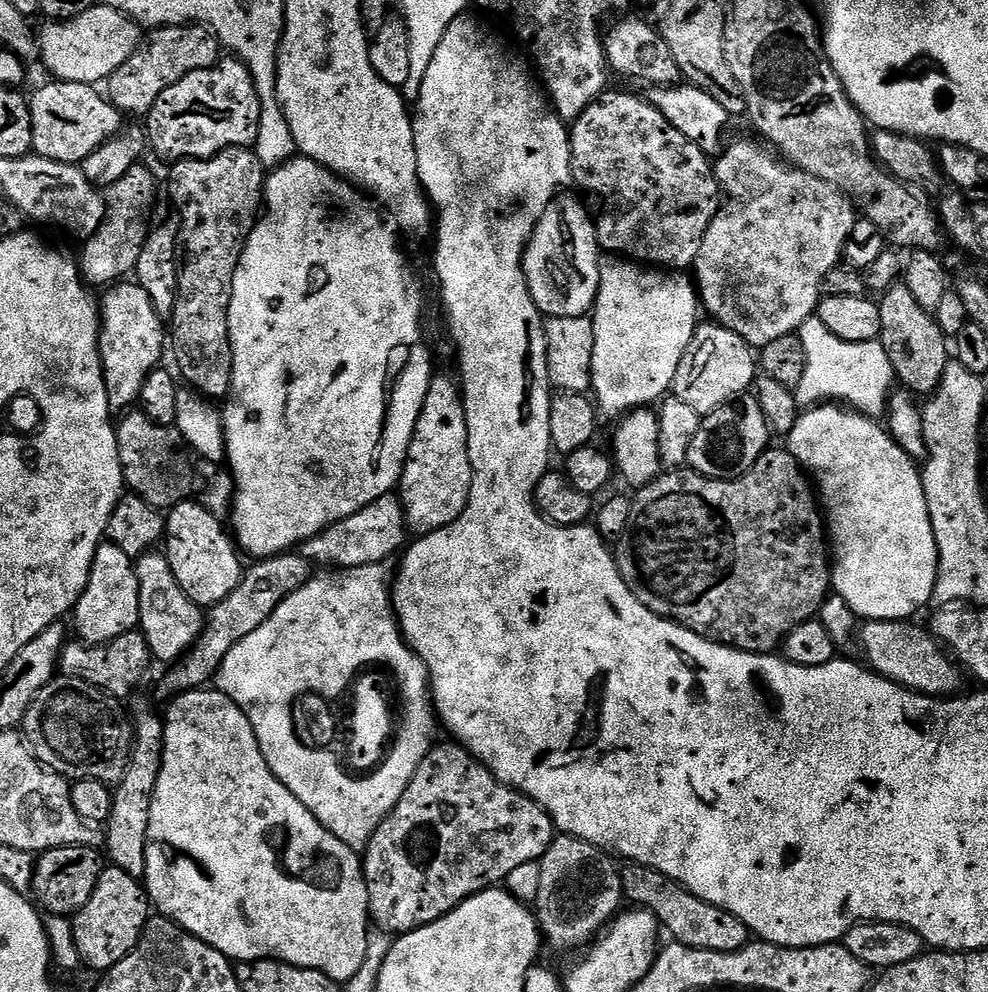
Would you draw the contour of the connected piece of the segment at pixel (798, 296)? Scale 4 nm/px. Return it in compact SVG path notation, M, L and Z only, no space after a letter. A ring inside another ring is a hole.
M731 143L720 153L714 167L723 200L715 218L710 222L710 230L706 230L706 238L702 238L702 247L698 249L698 258L694 265L694 283L703 311L705 308L715 323L721 324L726 330L734 330L734 334L741 336L756 350L765 348L770 342L778 342L778 338L799 333L800 327L816 314L816 308L822 299L826 274L830 274L830 270L834 270L841 263L844 243L858 219L858 212L852 201L837 188L830 186L830 182L822 182L822 178L814 178L814 174L806 174L801 168L789 166L775 155L772 156L767 156L756 144Z

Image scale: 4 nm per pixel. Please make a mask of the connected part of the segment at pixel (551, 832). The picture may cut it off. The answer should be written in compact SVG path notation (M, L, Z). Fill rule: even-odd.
M437 743L428 751L426 758L422 758L418 770L414 770L414 778L410 778L410 786L406 786L406 790L400 801L394 806L394 810L388 812L388 817L378 826L378 830L374 830L367 848L363 849L362 863L364 866L364 881L368 887L368 914L371 923L375 927L377 924L380 927L377 929L381 933L403 934L413 932L446 914L450 914L450 910L454 910L459 904L466 902L479 892L485 892L488 888L503 885L517 866L526 866L526 862L540 861L546 854L546 850L550 850L553 840L558 835L558 829L553 824L550 814L546 814L546 810L542 810L542 806L538 806L538 802L534 802L528 796L523 796L521 792L516 792L513 788L507 788L505 784L496 780L491 770L485 764L479 764L461 744L447 743Z

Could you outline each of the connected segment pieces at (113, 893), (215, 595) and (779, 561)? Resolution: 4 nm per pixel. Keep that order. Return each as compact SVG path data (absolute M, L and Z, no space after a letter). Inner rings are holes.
M105 867L98 878L98 886L94 886L94 894L90 894L90 902L71 917L74 946L78 946L81 965L103 974L122 962L122 958L134 950L149 919L150 901L145 885L122 870Z
M199 499L183 500L178 506L167 509L164 521L164 538L162 541L162 554L170 562L170 570L174 570L174 578L178 586L186 594L186 598L193 600L202 610L213 608L234 586L238 586L241 576L244 574L245 565L240 564L241 553L230 535L229 529L222 525L221 517L210 514L200 504Z
M768 447L746 474L733 480L711 480L710 477L691 470L668 470L646 487L639 489L635 495L628 528L620 537L620 549L617 547L614 555L616 563L620 565L622 578L628 584L634 598L638 598L638 602L642 602L642 606L649 608L655 616L663 616L665 620L681 624L686 630L696 632L710 642L725 644L727 648L736 648L739 652L772 654L783 645L790 632L819 613L820 607L833 591L830 544L826 539L826 521L822 515L822 508L809 477L787 447Z

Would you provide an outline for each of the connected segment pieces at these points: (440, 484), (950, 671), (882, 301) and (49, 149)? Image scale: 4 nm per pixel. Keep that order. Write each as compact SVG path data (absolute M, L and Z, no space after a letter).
M433 375L426 402L422 402L422 414L418 414L418 422L414 426L414 438L410 442L410 450L406 454L404 469L400 475L398 495L400 505L404 507L404 522L409 529L416 531L417 537L428 535L434 530L442 530L450 526L466 510L466 502L470 498L472 485L472 467L468 457L468 427L461 389L457 381L448 376Z
M869 620L859 629L858 648L866 661L867 667L877 676L884 676L887 680L893 680L895 684L901 684L911 692L919 692L921 696L938 696L951 698L961 691L960 688L966 681L965 673L959 663L942 647L939 640L932 635L927 627L919 628L916 622L902 620Z
M903 282L883 293L878 300L882 314L882 330L879 342L890 358L890 366L895 379L900 380L907 391L920 398L927 398L936 391L942 382L942 374L946 374L946 366L950 362L950 340L938 326L935 315L922 306L918 306L918 298L910 294Z
M65 80L51 83L42 85L30 96L34 128L32 152L47 160L78 166L87 156L94 154L98 146L105 144L120 131L122 114L101 93L99 96L91 84Z

